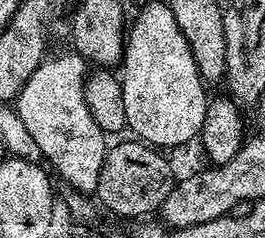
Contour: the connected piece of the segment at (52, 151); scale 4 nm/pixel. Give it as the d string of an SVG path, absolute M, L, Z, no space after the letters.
M67 52L55 58L47 57L23 84L16 97L16 109L24 128L28 128L28 136L36 140L43 159L50 161L49 169L58 173L71 191L90 196L98 189L108 138L100 124L92 120L92 112L88 112L84 100L87 77L88 63L79 54Z

